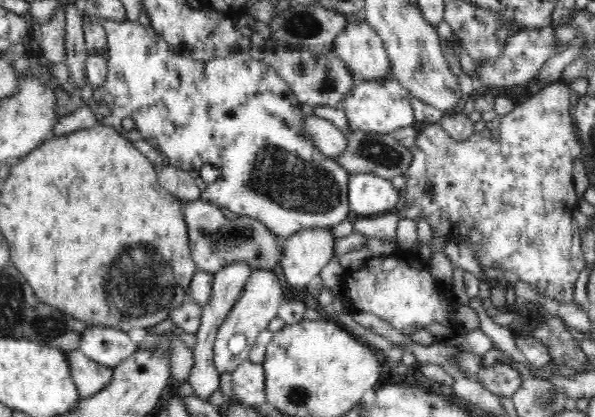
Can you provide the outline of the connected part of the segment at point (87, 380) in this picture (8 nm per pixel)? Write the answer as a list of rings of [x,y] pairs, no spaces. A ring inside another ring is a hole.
[[[79,349],[66,352],[70,364],[70,376],[76,384],[80,398],[96,395],[113,379],[114,367],[106,367],[86,357]]]

